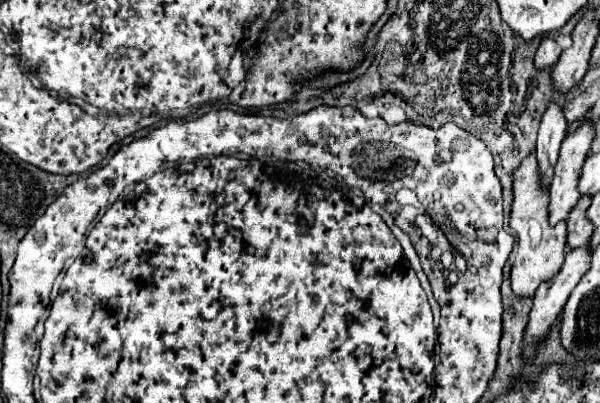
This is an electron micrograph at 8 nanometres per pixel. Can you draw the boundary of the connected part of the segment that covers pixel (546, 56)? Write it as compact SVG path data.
M543 38L537 52L535 52L535 66L537 68L549 68L553 66L561 56L561 48L553 38Z

